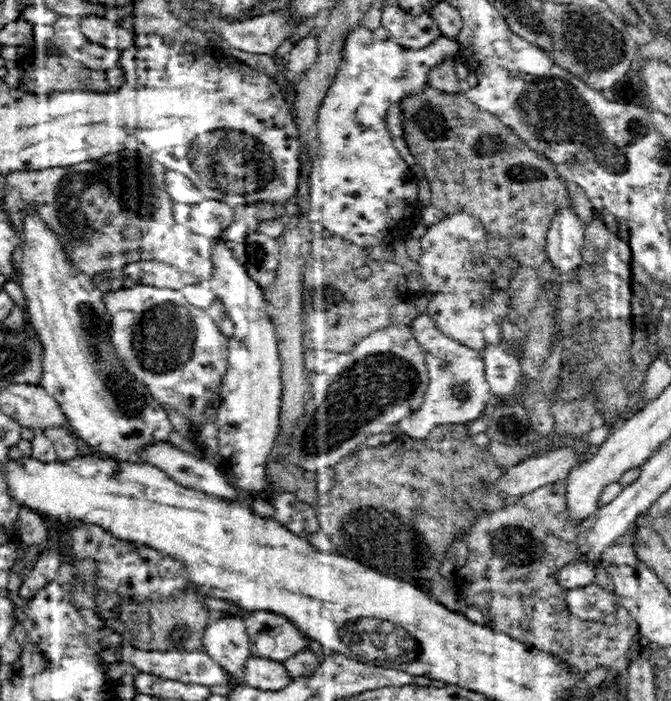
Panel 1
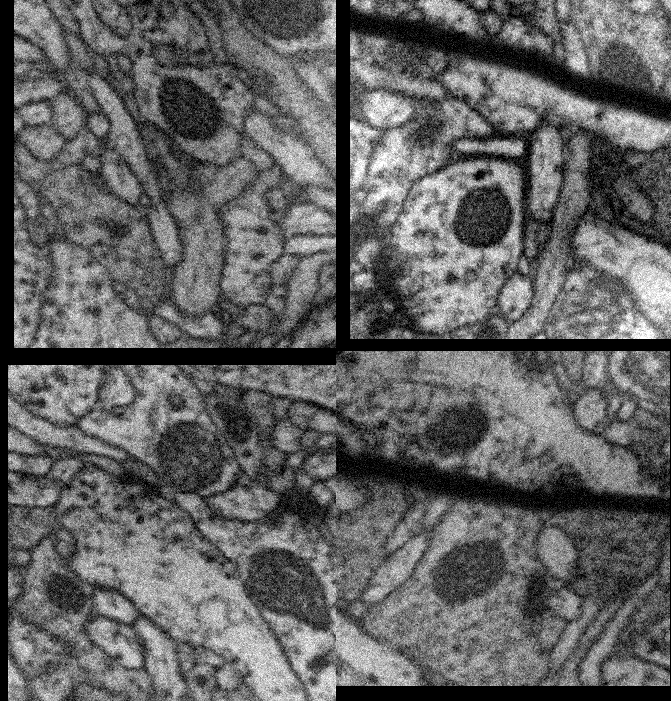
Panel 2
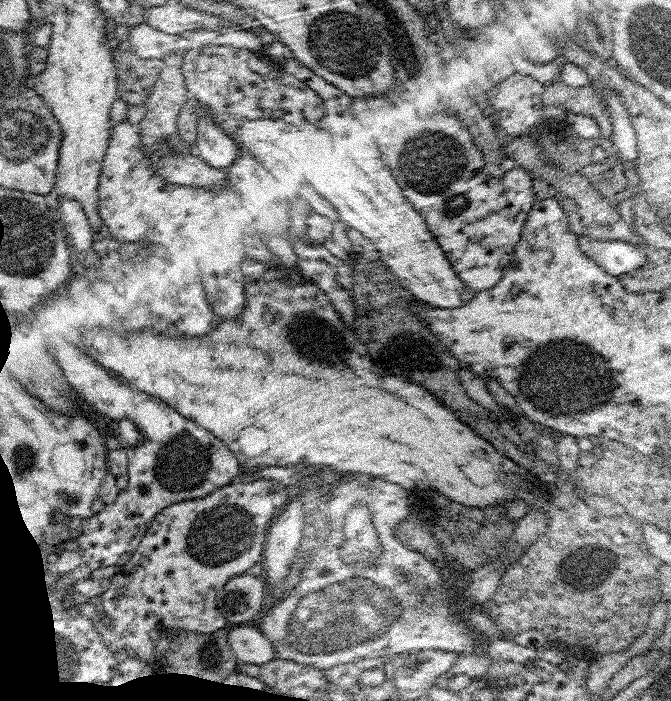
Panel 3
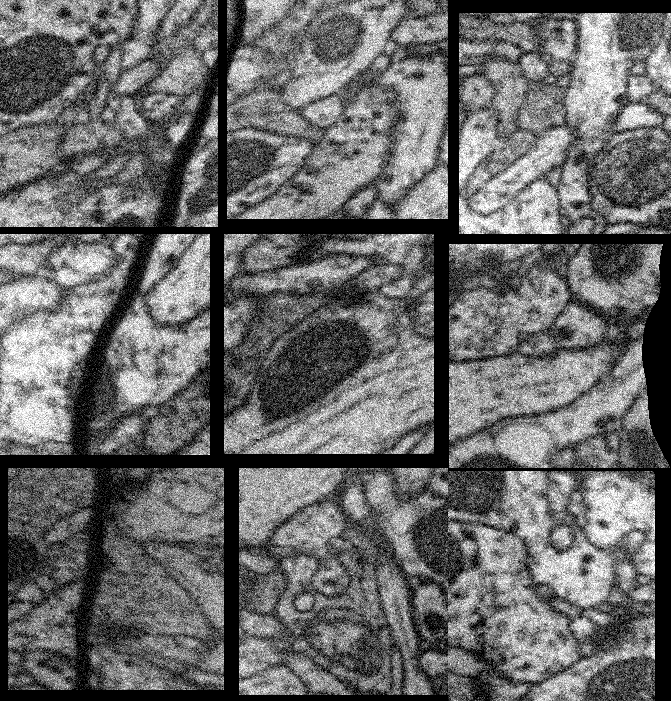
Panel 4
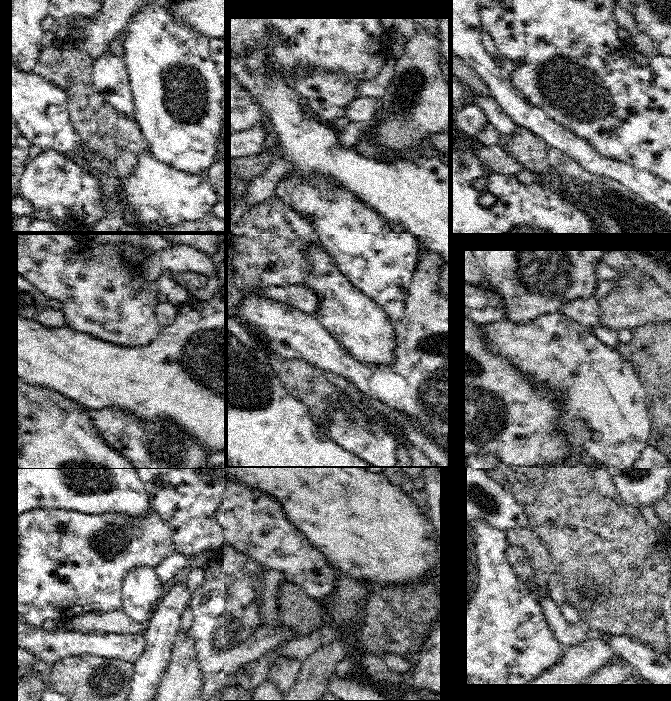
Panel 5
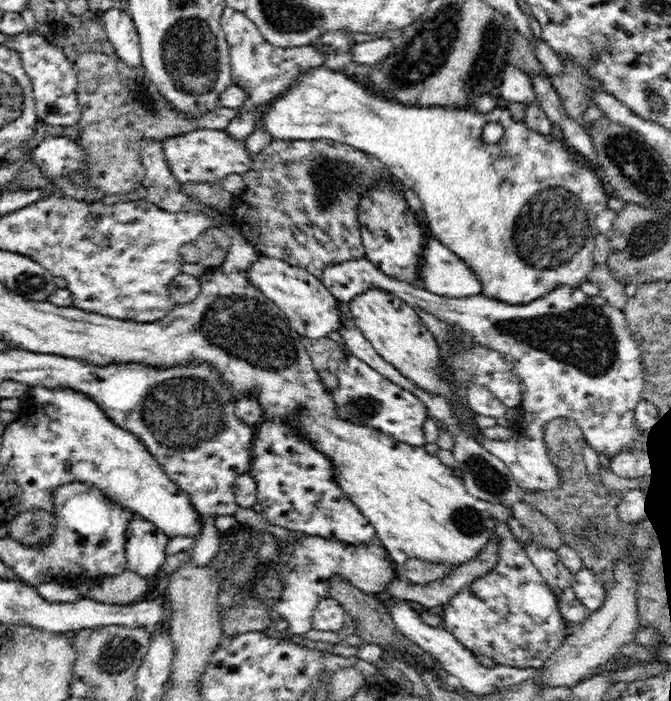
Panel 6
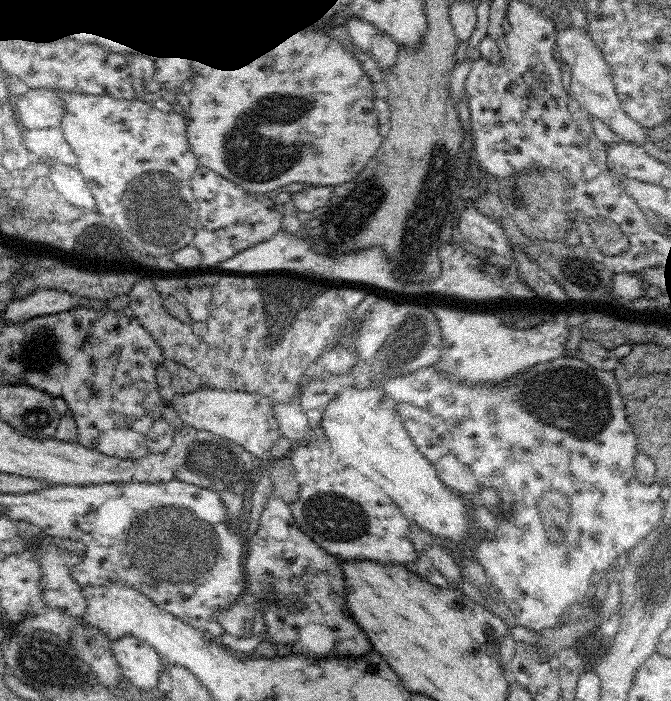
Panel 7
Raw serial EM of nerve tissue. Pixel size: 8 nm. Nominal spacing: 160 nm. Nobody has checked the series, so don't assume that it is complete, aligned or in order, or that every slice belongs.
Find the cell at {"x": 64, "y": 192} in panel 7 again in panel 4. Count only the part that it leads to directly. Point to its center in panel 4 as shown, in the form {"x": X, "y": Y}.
{"x": 477, "y": 138}

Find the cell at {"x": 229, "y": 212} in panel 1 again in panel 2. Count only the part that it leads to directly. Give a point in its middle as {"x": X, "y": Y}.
{"x": 120, "y": 641}

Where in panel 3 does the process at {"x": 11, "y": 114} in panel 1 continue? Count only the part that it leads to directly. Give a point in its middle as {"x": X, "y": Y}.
{"x": 271, "y": 112}

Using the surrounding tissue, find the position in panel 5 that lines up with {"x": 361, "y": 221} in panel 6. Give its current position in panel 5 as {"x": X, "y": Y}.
{"x": 337, "y": 240}

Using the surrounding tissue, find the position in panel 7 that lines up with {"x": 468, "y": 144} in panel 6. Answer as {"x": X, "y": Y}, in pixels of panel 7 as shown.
{"x": 417, "y": 270}

